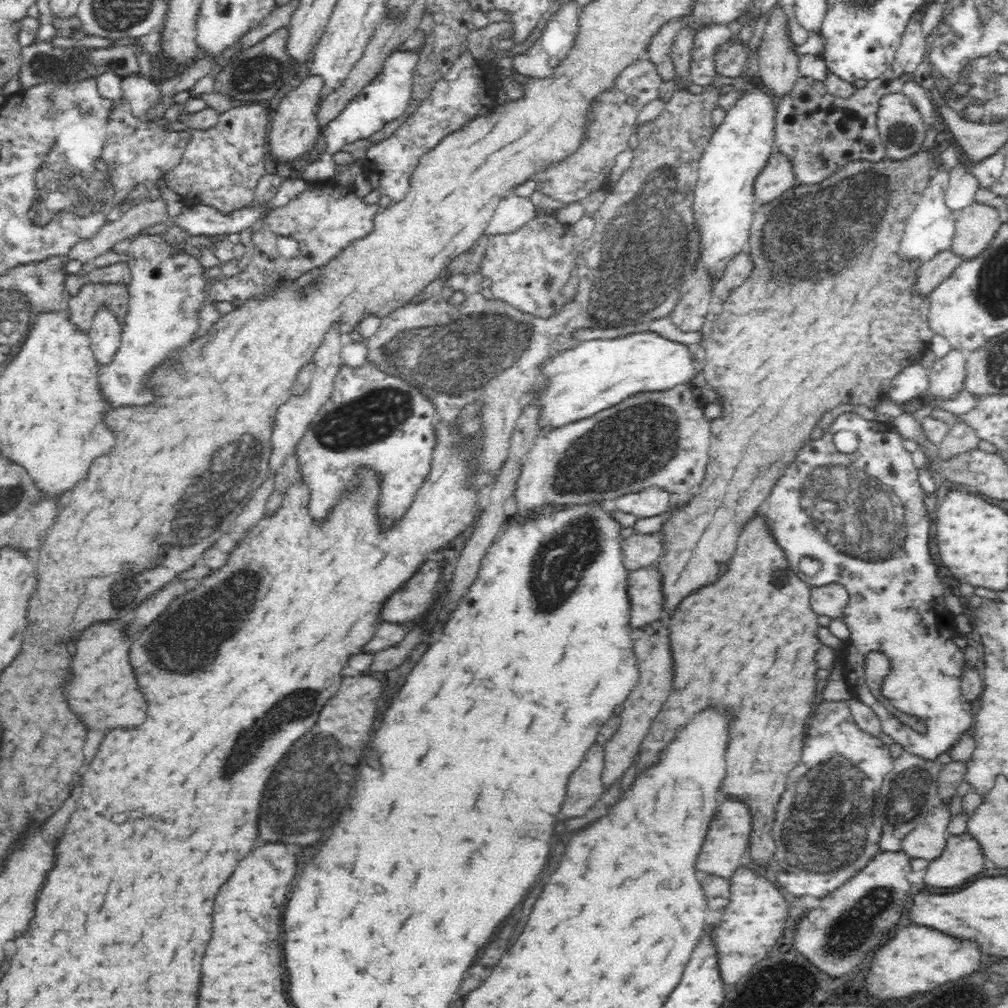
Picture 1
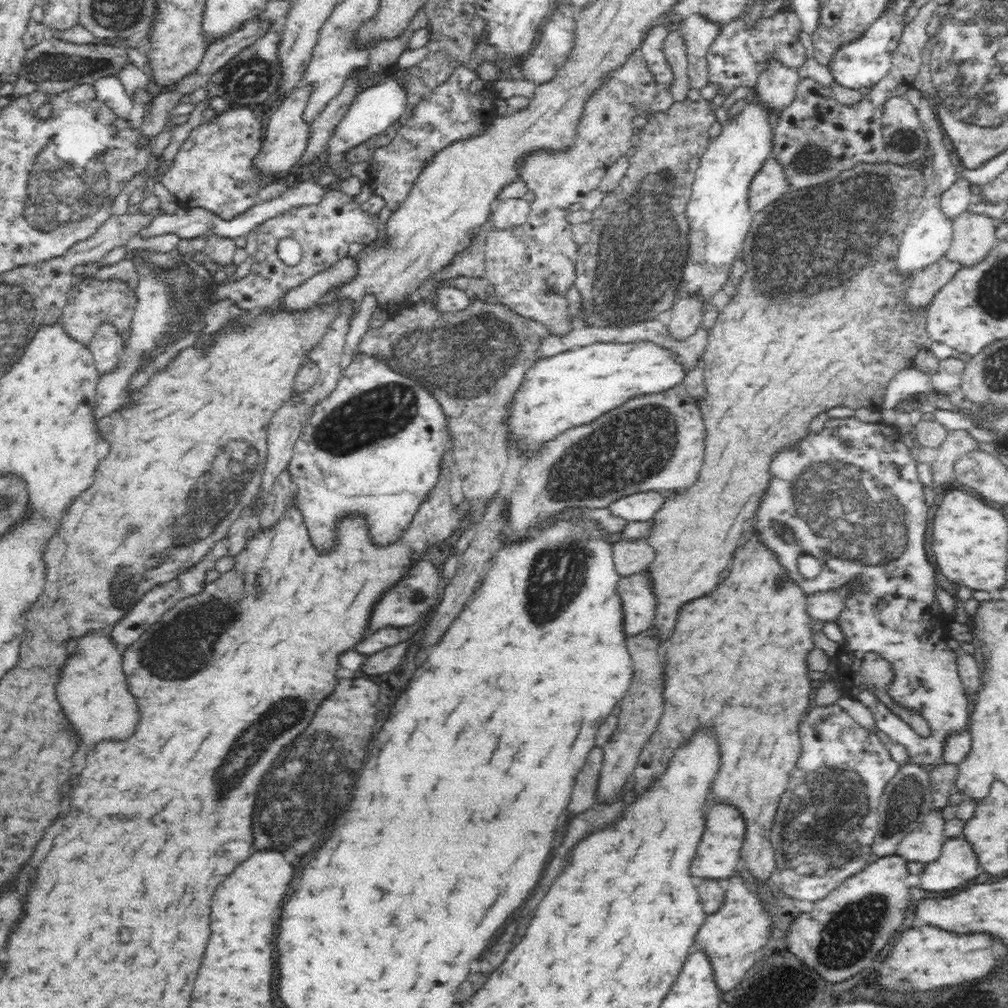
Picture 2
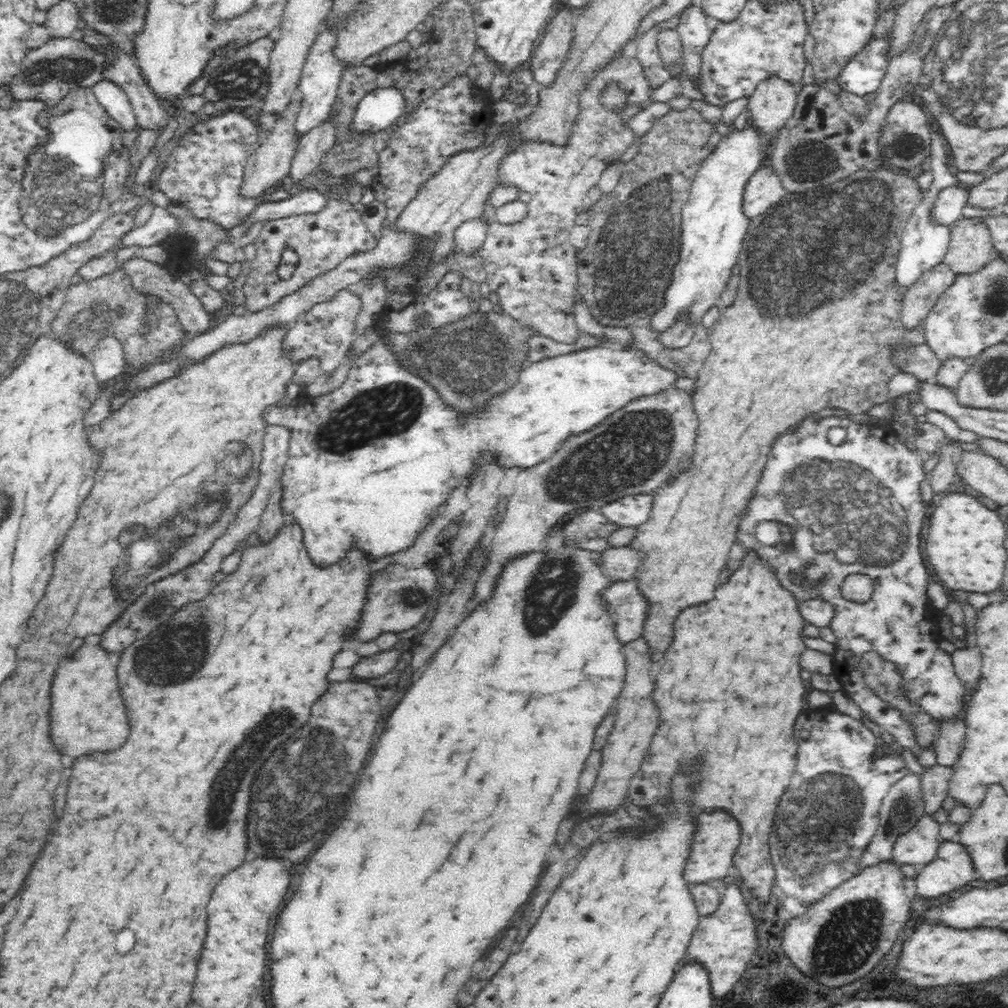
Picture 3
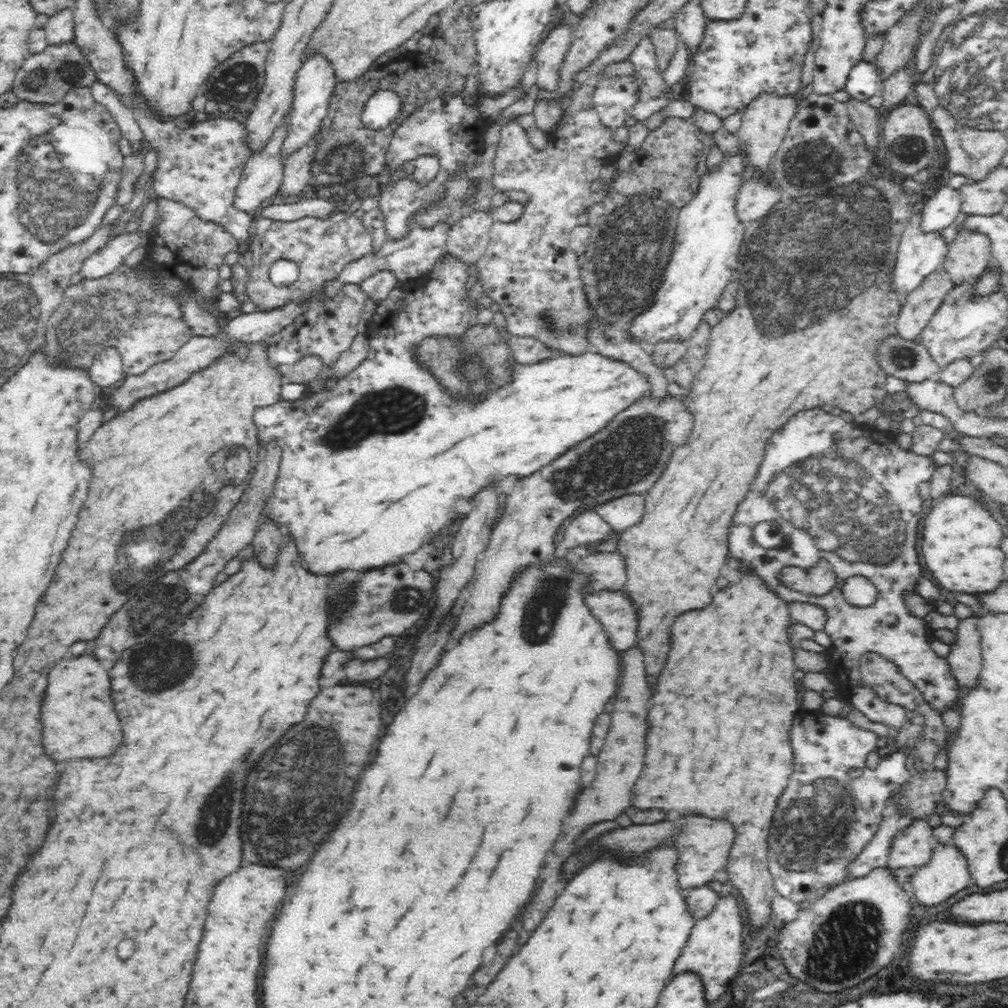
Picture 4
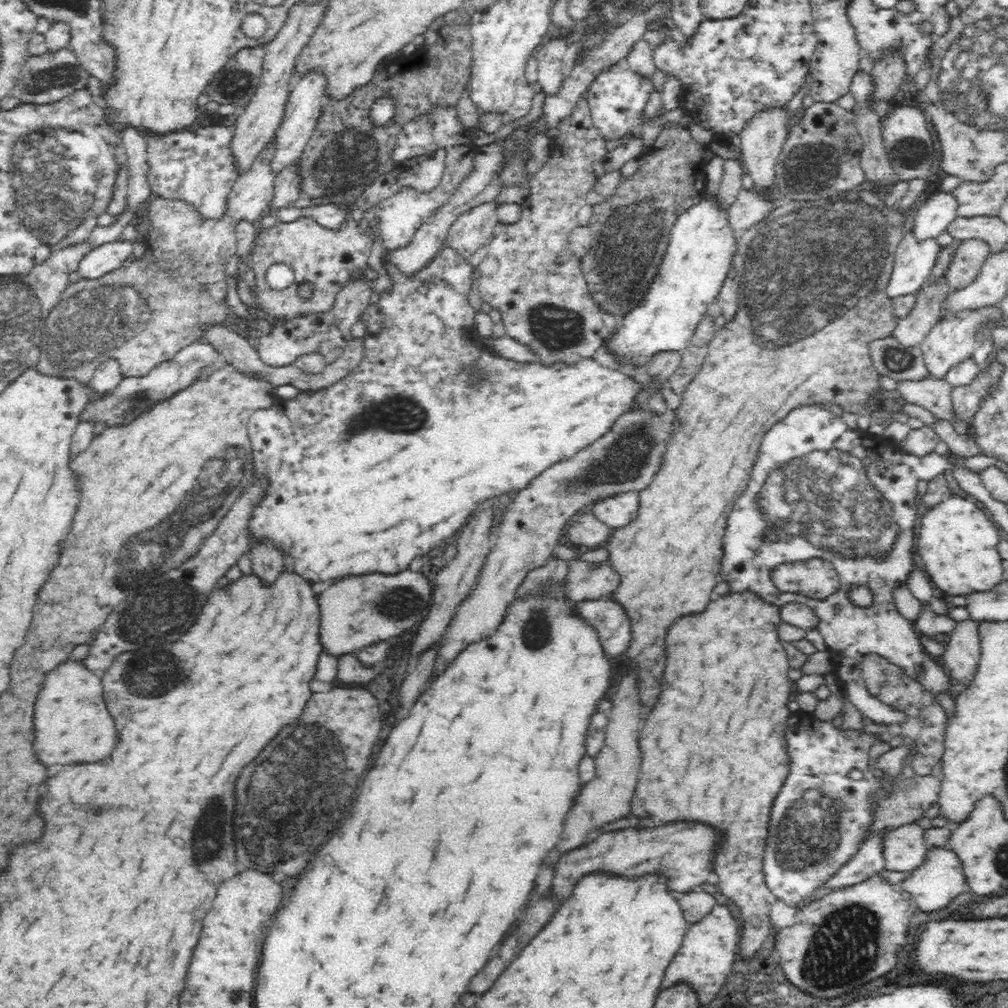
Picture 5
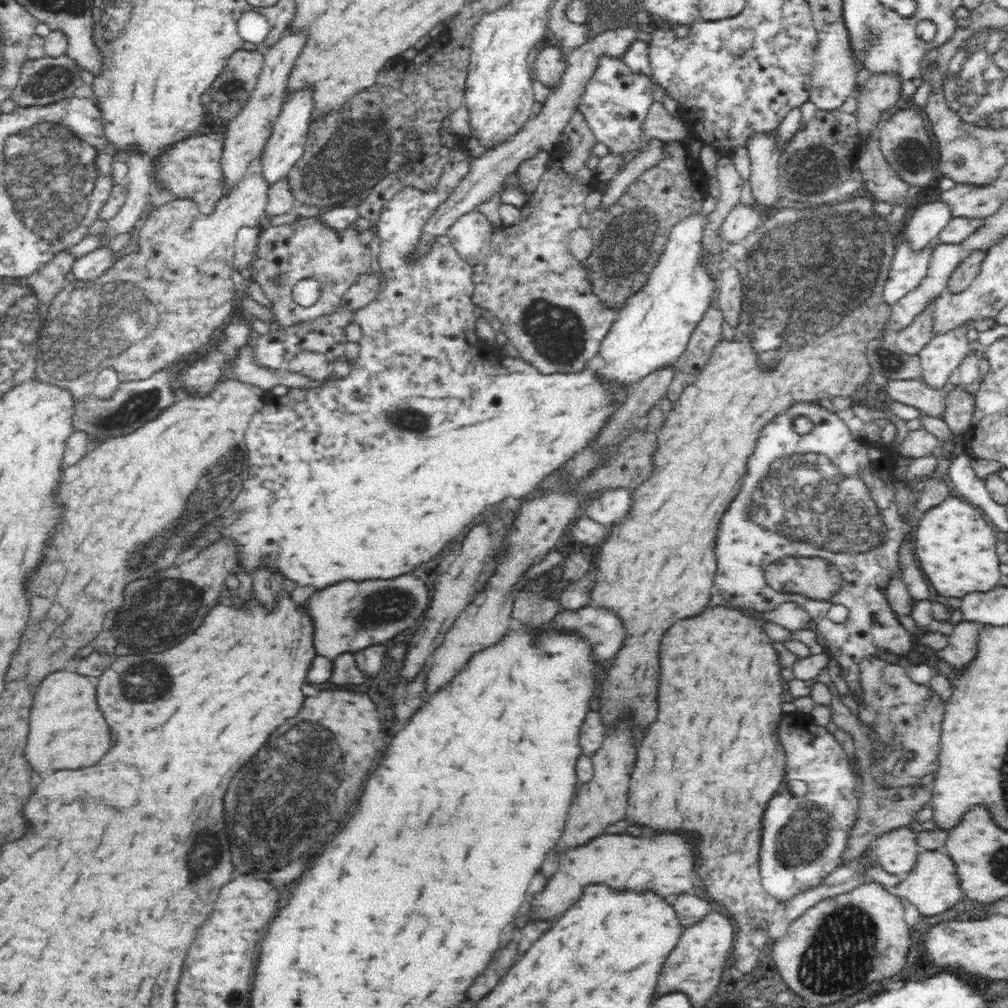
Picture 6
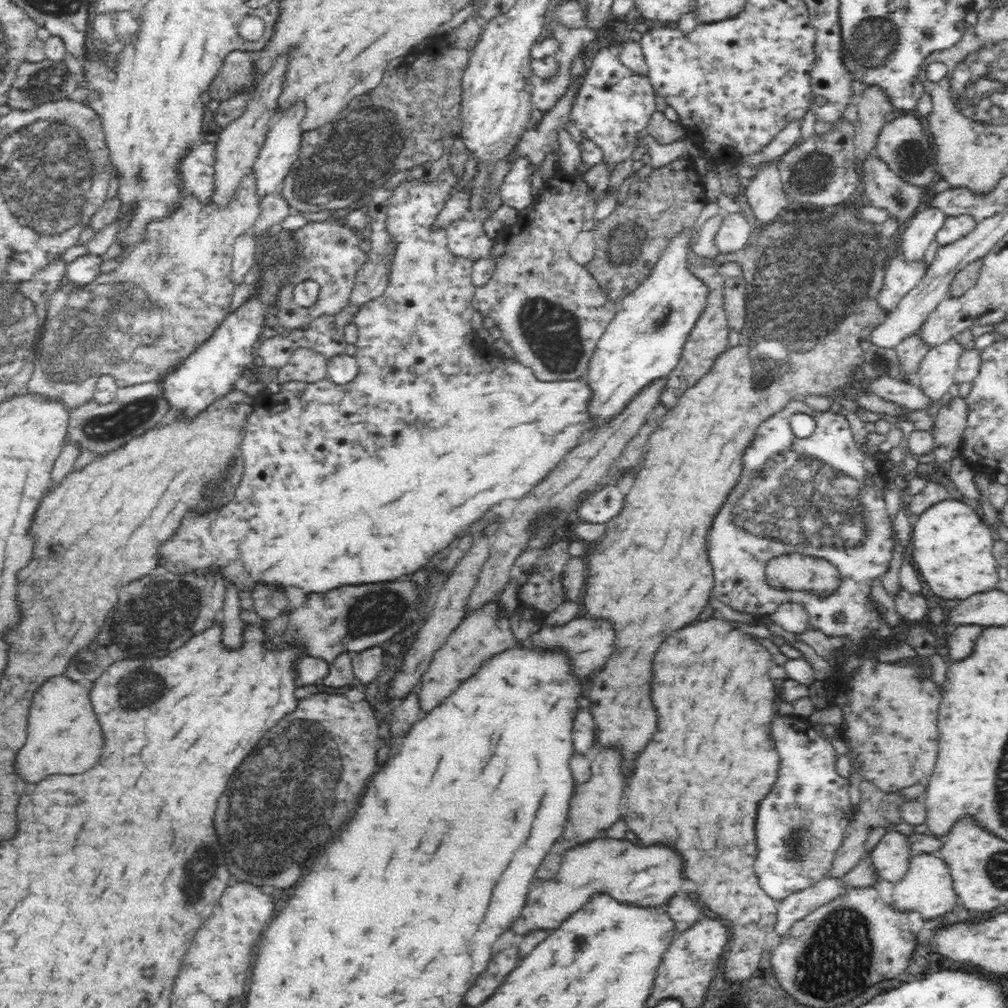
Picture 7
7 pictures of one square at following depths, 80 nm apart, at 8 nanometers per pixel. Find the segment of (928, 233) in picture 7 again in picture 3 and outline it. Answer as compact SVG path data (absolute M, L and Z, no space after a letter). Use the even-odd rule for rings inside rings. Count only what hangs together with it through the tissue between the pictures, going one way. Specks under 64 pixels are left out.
M962 184L944 188L939 192L938 198L936 198L936 202L934 202L934 218L939 224L946 224L947 226L952 225L960 220L960 217L962 217L962 210L964 210L964 206L967 205L968 190L962 188Z

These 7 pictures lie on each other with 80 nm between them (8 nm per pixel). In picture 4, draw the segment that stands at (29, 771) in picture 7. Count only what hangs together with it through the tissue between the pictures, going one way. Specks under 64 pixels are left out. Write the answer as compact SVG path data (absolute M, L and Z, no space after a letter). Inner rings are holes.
M92 655L68 656L60 660L48 675L44 702L44 740L46 750L56 760L108 756L124 742L122 722L113 697L111 664Z

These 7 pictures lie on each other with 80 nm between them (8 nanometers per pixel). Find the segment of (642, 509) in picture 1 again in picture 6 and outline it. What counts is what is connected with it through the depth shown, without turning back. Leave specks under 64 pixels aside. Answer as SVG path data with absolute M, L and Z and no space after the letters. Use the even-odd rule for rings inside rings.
M629 489L610 490L590 500L590 504L584 508L584 514L607 526L616 526L628 518L632 504L634 497Z

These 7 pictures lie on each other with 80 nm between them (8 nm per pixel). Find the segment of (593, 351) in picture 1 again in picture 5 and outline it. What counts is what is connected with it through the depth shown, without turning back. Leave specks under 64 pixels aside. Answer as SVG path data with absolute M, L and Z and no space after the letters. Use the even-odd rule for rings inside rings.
M445 246L426 268L422 268L414 277L404 277L391 265L385 269L392 279L388 292L382 292L375 303L370 303L361 315L366 323L364 344L366 356L360 364L348 374L332 384L316 391L301 391L292 399L283 400L276 395L276 402L268 408L254 411L249 418L248 432L252 441L252 460L254 475L266 475L270 486L262 502L254 508L250 535L258 540L274 542L282 550L285 558L294 558L298 572L306 572L310 580L326 580L342 574L364 574L364 572L398 572L398 568L408 568L408 562L428 552L438 540L457 532L466 522L466 516L478 508L482 500L516 492L526 488L538 473L551 464L572 456L578 449L590 444L610 430L614 421L626 412L635 399L642 393L643 385L630 374L619 368L610 368L598 364L592 357L582 357L572 364L564 362L514 362L513 359L488 354L482 344L482 336L474 328L472 321L475 312L468 301L468 294L475 285L472 281L474 266L468 263L454 249ZM470 368L480 368L480 380L469 382Z

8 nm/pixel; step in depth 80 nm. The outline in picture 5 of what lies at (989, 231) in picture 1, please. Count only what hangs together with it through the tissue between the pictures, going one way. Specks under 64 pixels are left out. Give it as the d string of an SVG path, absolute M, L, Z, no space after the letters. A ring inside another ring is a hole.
M966 238L952 246L952 258L945 272L948 283L955 291L969 286L979 274L981 266L990 257L990 246L981 239Z

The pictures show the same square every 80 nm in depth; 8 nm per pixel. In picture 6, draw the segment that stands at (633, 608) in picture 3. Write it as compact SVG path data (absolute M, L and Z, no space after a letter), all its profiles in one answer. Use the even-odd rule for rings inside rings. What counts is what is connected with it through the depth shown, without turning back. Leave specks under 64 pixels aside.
M594 604L578 607L577 609L560 608L551 621L552 626L562 629L573 629L592 640L596 648L596 656L600 660L614 658L624 640L626 626L622 618L610 608L600 608Z

